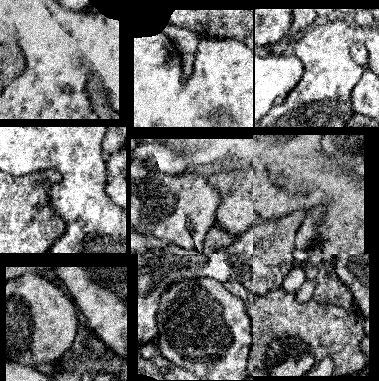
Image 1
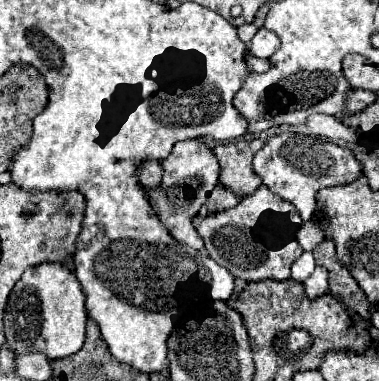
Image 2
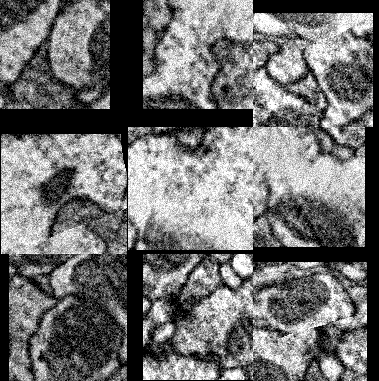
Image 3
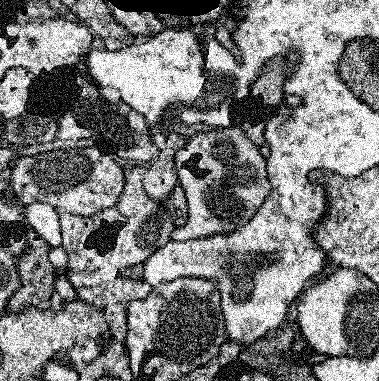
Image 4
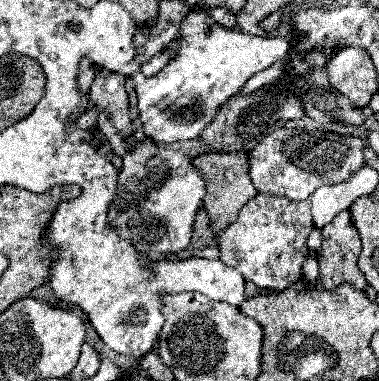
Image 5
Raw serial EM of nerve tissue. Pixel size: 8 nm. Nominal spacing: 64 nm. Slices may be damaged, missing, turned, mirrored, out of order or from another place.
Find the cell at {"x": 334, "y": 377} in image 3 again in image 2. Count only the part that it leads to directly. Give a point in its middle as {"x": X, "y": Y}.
{"x": 310, "y": 235}

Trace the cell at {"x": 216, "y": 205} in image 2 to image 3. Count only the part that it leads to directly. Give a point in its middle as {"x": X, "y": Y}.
{"x": 307, "y": 88}

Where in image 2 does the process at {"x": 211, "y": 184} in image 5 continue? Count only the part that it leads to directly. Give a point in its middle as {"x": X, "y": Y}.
{"x": 235, "y": 175}

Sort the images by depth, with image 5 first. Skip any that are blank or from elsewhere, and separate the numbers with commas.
5, 4, 1, 3, 2

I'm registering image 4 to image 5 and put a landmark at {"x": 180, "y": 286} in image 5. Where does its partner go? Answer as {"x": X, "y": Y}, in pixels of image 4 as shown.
{"x": 204, "y": 268}

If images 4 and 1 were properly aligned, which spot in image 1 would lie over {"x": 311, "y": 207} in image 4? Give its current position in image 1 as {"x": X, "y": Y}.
{"x": 56, "y": 205}

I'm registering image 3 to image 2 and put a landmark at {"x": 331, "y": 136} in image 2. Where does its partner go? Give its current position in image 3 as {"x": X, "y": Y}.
{"x": 276, "y": 280}

